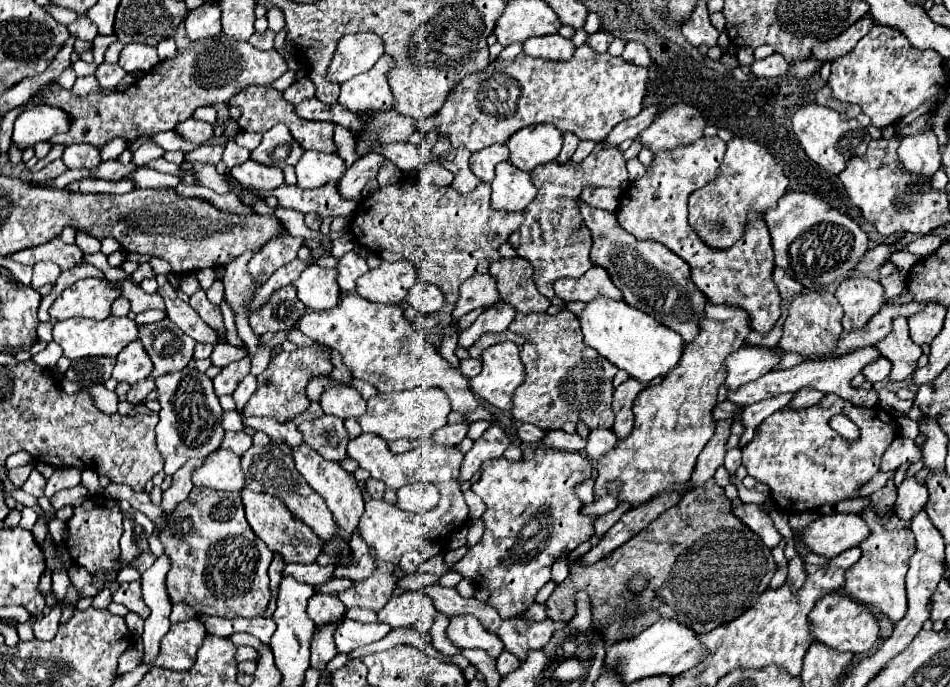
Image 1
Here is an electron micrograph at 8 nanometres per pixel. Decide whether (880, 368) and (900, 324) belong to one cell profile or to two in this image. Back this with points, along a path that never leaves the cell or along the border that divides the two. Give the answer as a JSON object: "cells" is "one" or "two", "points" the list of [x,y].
{"cells":"two","points":[[881,357],[887,358],[890,362],[892,362],[892,371],[890,372],[889,378]]}

